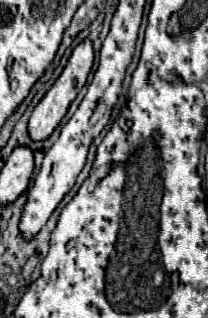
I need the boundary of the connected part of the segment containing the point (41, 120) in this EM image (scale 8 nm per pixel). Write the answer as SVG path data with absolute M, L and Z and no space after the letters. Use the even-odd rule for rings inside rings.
M85 39L81 45L75 47L67 67L63 69L63 73L59 75L59 79L53 83L53 87L47 91L47 95L39 101L39 105L33 109L31 113L31 119L29 119L29 137L31 141L45 141L51 137L51 133L55 131L55 127L61 123L61 119L65 117L71 101L77 97L77 93L83 89L85 81L87 81L87 75L93 67L93 47L91 47L91 41Z

